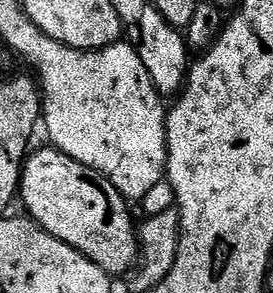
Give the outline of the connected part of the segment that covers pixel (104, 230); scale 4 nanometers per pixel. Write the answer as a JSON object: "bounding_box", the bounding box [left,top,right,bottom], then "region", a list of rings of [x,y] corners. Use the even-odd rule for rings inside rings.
{"bounding_box":[20,147,140,275],"region":[[[45,147],[27,156],[22,166],[20,182],[20,201],[26,204],[25,212],[38,224],[41,229],[48,231],[56,239],[68,243],[68,247],[76,247],[80,255],[92,259],[96,267],[111,275],[117,273],[129,274],[135,268],[140,257],[136,221],[131,216],[131,206],[116,187],[104,175],[100,175],[92,167],[84,167],[84,163],[76,163],[59,149]]]}

